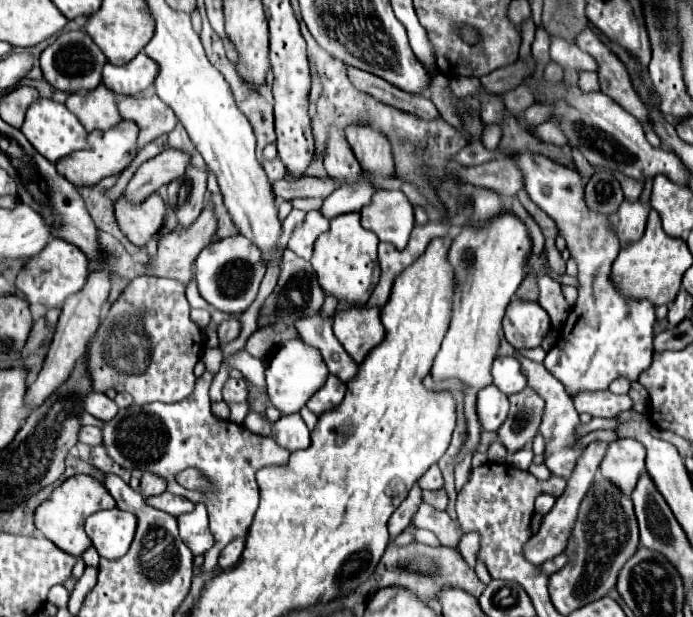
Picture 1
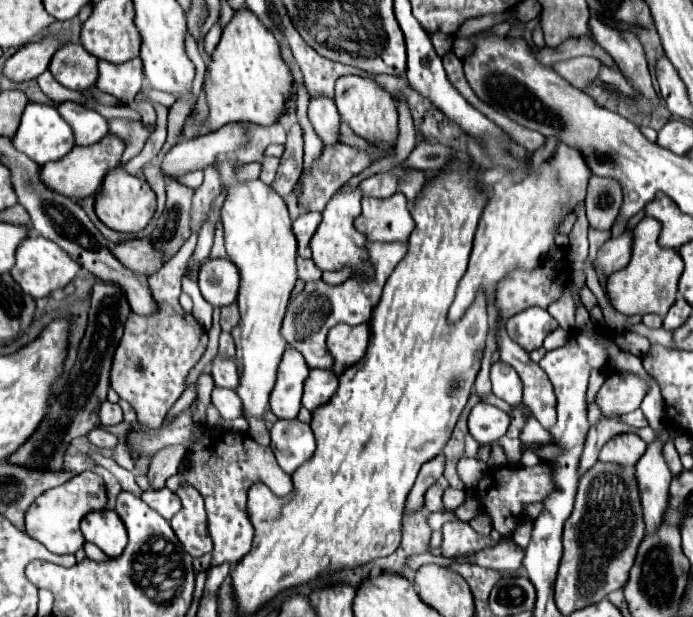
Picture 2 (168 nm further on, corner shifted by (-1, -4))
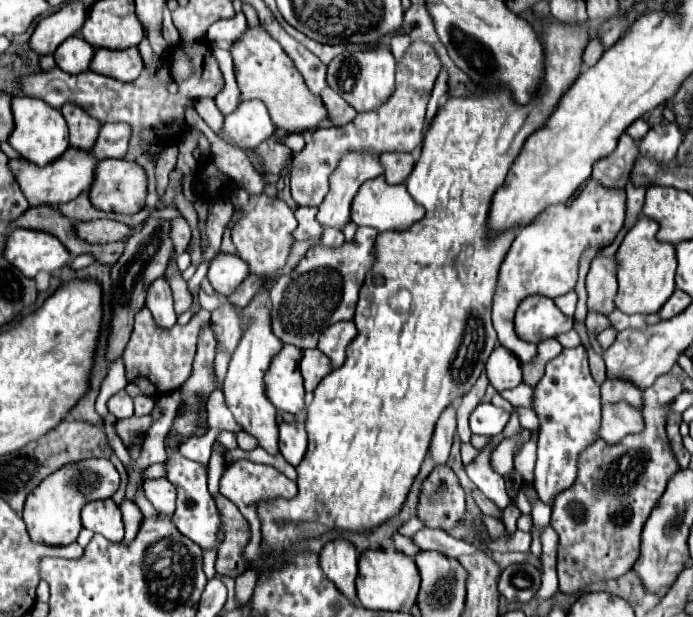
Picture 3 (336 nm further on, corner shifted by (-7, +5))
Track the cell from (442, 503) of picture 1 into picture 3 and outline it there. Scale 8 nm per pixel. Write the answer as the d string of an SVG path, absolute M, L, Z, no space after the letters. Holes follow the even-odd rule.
M474 489L472 491L472 497L474 497L474 501L478 503L478 507L482 509L482 513L484 515L490 515L490 517L496 517L496 519L502 519L502 509L498 509L482 491L478 491L478 489Z

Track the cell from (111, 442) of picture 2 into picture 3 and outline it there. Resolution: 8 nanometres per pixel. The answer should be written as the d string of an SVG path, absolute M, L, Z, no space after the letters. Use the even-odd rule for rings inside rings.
M150 415L146 417L128 417L128 419L118 419L116 423L116 433L124 441L126 449L130 449L134 443L142 443L142 435L148 431L148 427L154 423Z

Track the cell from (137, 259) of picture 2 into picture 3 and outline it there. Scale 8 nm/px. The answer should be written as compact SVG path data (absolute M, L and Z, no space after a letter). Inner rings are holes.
M94 219L74 223L74 231L76 237L86 243L112 243L112 241L124 241L130 233L130 227L112 219Z

